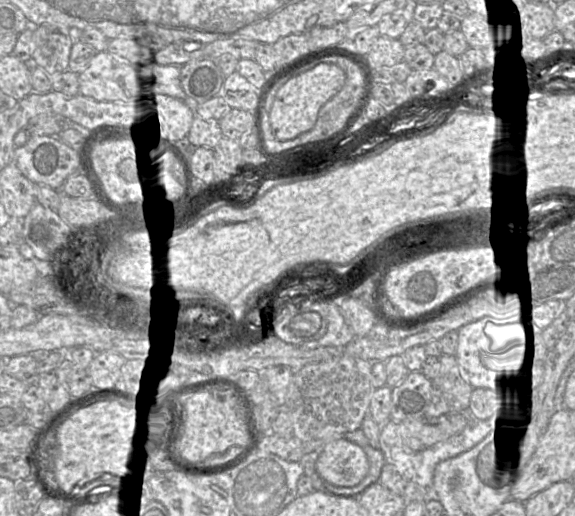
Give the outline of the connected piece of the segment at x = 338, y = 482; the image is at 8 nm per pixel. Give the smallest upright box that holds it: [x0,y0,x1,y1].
[316,437,369,486]

